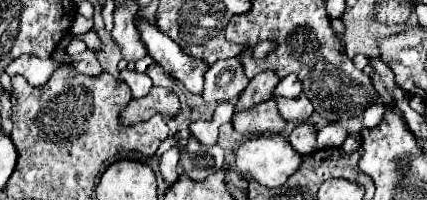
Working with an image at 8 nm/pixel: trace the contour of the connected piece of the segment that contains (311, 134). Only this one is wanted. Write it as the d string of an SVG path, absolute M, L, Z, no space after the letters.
M307 123L297 125L289 135L289 143L299 155L307 155L307 153L315 151L317 149L315 147L315 129Z

